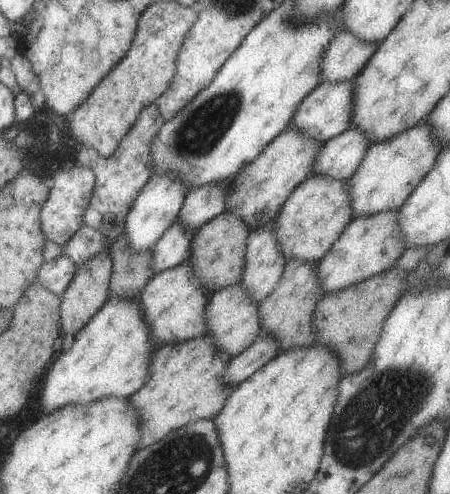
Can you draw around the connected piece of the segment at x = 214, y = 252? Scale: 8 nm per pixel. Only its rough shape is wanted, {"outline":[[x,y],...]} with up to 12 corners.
{"outline":[[226,211],[187,263],[209,295],[241,282],[250,228]]}

